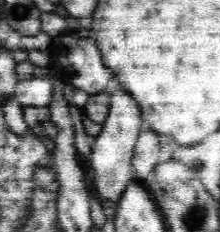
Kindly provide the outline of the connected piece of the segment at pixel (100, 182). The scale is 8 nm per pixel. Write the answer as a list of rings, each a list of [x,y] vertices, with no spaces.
[[[116,89],[109,94],[110,107],[106,121],[102,123],[101,132],[95,138],[91,147],[90,161],[93,169],[93,183],[99,194],[99,201],[119,202],[122,192],[128,189],[131,183],[137,182],[136,170],[131,164],[134,157],[134,147],[138,134],[145,128],[142,121],[140,106],[136,105],[136,100],[132,99],[124,89]]]

